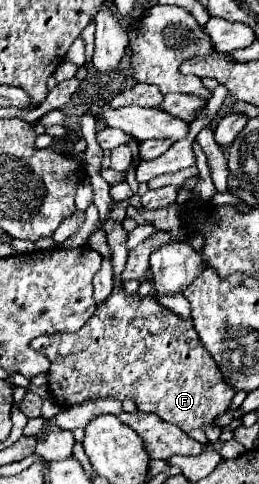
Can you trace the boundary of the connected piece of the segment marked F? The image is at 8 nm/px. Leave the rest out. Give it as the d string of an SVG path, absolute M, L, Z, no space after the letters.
M85 111L81 117L81 137L87 141L87 149L85 149L85 163L87 163L87 177L89 183L95 191L95 205L99 209L99 217L101 217L101 229L107 233L109 239L109 247L111 247L111 263L113 263L113 271L115 271L115 289L111 293L111 297L107 297L103 301L103 305L97 307L95 315L75 333L53 333L53 335L41 335L35 337L31 341L31 347L39 353L43 353L49 361L49 397L61 407L71 407L71 405L81 405L83 401L95 401L95 399L117 399L117 401L125 401L131 399L135 401L139 411L145 413L155 413L159 415L163 421L173 423L177 427L181 427L185 433L189 433L191 429L203 427L213 423L215 415L227 411L235 391L223 381L221 371L217 369L215 361L209 357L207 349L203 347L199 335L193 329L193 321L191 319L181 319L175 313L171 313L167 307L163 307L153 295L147 297L139 297L139 295L125 295L123 293L123 283L121 283L121 271L123 265L127 261L127 233L123 229L121 223L113 223L107 221L109 217L109 205L111 205L111 197L109 197L109 183L101 177L101 157L103 157L103 149L97 145L95 141L95 119L89 117L89 113Z

